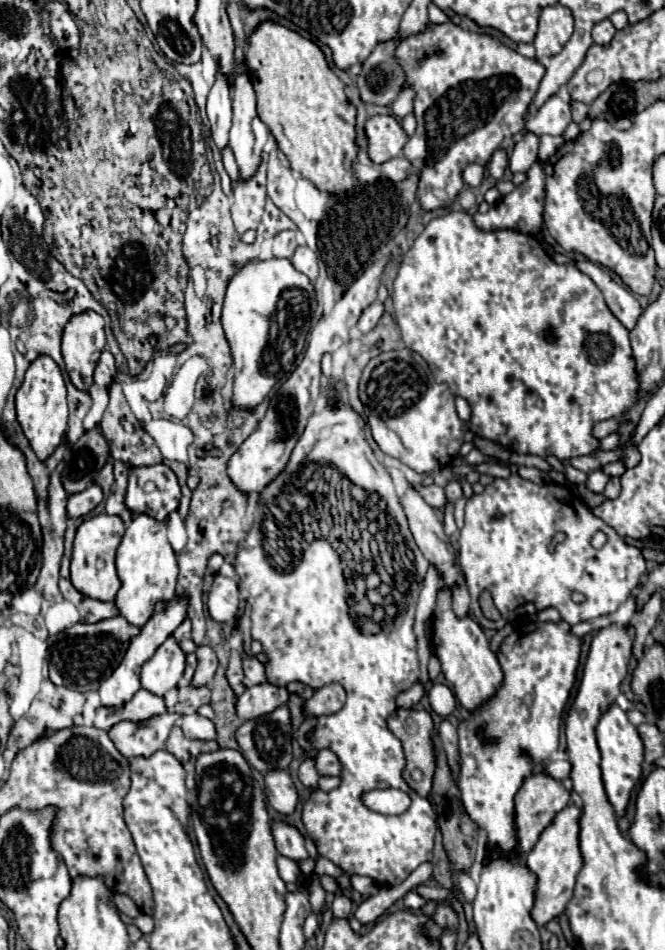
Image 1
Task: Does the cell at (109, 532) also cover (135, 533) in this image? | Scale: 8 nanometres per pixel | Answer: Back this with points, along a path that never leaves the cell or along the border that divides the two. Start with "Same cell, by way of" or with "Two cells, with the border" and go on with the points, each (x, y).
Two cells, with the border (114, 602), (116, 593), (121, 585), (115, 566), (115, 556), (124, 536), (125, 526)

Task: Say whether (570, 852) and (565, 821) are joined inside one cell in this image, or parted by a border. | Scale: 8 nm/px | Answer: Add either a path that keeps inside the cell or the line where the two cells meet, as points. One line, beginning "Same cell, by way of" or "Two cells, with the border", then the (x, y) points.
Same cell, by way of (573, 849)

